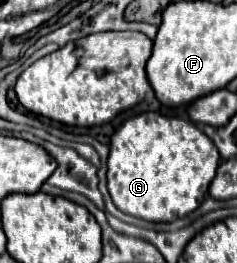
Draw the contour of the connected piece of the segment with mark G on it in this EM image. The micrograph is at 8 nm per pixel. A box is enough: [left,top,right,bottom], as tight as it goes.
[108,111,218,223]

